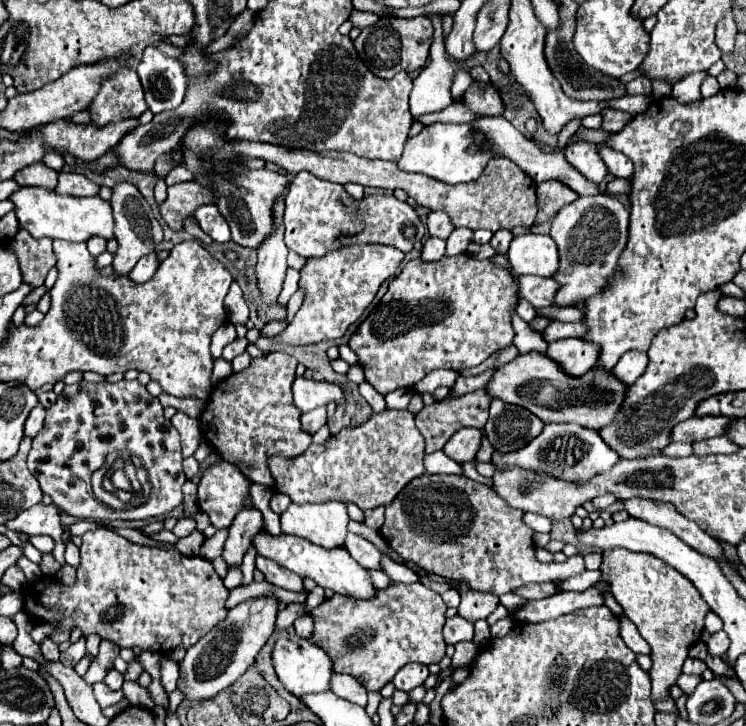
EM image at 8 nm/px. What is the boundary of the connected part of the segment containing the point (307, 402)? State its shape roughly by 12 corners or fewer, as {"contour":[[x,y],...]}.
{"contour":[[296,377],[294,405],[300,411],[346,403],[342,387]]}

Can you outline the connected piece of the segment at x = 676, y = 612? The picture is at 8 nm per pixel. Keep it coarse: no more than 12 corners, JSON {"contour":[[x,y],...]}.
{"contour":[[604,551],[602,579],[652,647],[652,699],[700,641],[708,603],[648,553]]}

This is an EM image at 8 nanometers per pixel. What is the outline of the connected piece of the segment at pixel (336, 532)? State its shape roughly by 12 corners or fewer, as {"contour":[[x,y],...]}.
{"contour":[[340,501],[292,503],[282,531],[340,547],[350,517]]}

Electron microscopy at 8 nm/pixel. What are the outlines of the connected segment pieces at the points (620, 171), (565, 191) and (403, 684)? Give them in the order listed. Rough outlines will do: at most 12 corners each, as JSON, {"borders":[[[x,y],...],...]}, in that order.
{"borders":[[[606,143],[598,145],[598,153],[610,173],[630,179],[632,163],[624,153]],[[566,183],[536,185],[536,225],[550,221],[564,205],[576,201]],[[410,663],[394,675],[396,689],[412,691],[428,677],[428,667]]]}

